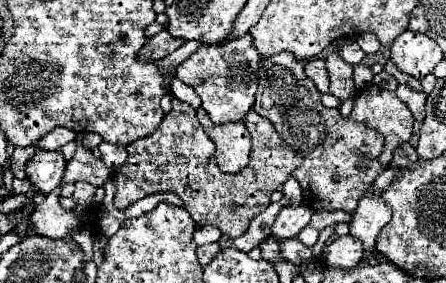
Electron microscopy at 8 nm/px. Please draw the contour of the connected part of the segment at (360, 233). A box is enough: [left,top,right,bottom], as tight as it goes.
[351,187,391,253]

